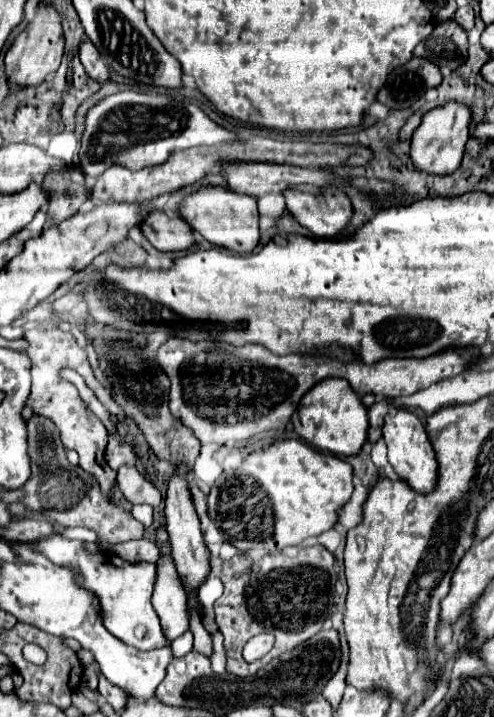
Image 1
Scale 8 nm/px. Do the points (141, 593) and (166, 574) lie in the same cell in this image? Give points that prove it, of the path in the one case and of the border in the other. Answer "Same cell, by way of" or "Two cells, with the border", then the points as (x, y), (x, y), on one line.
Two cells, with the border (155, 562), (156, 580), (152, 595), (152, 605), (160, 618), (163, 634), (170, 641)

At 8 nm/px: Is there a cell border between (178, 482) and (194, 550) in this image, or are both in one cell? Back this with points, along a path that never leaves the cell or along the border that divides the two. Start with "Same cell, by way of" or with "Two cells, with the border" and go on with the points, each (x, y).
Same cell, by way of (195, 545)

